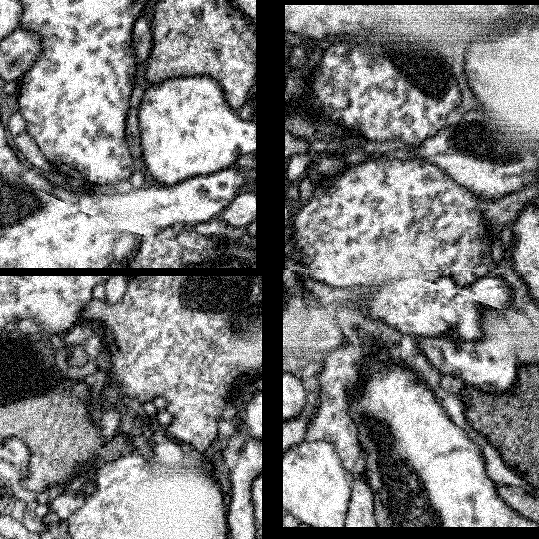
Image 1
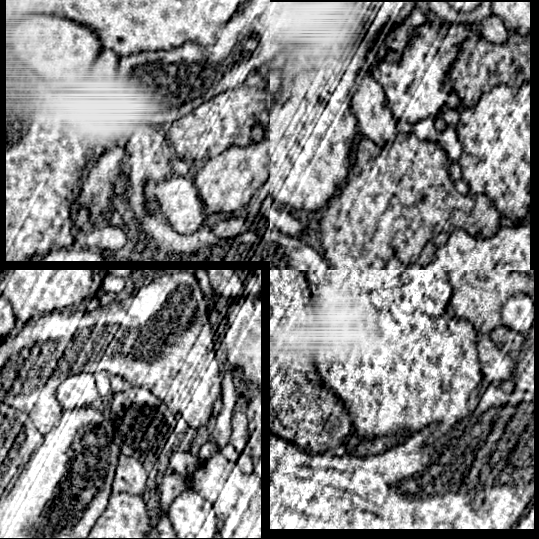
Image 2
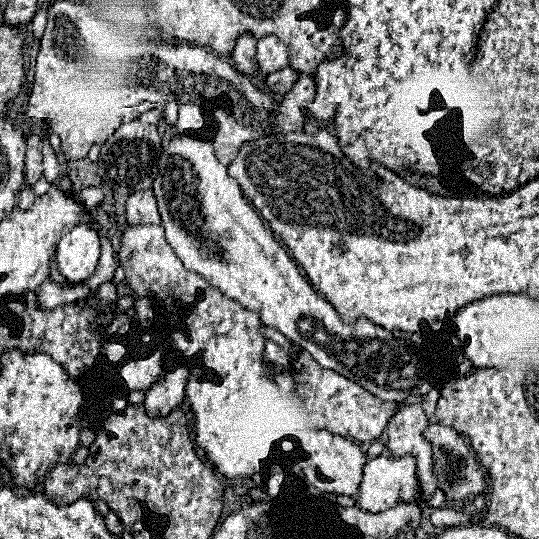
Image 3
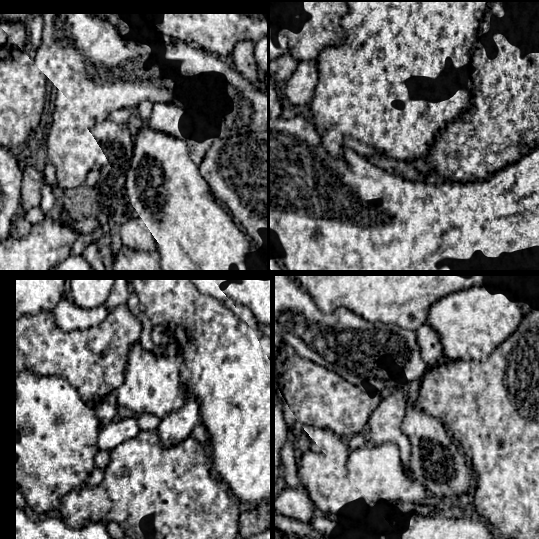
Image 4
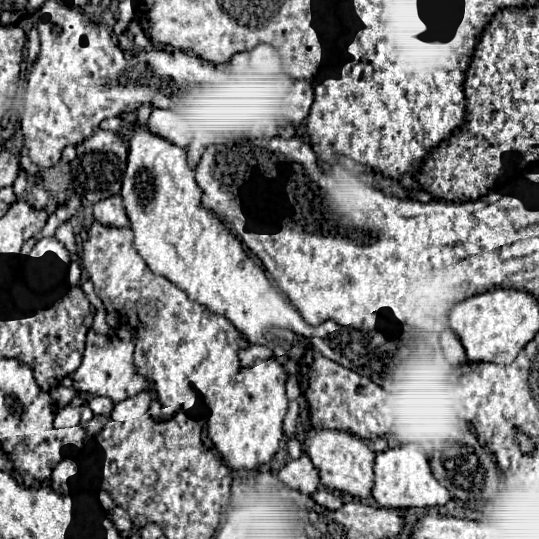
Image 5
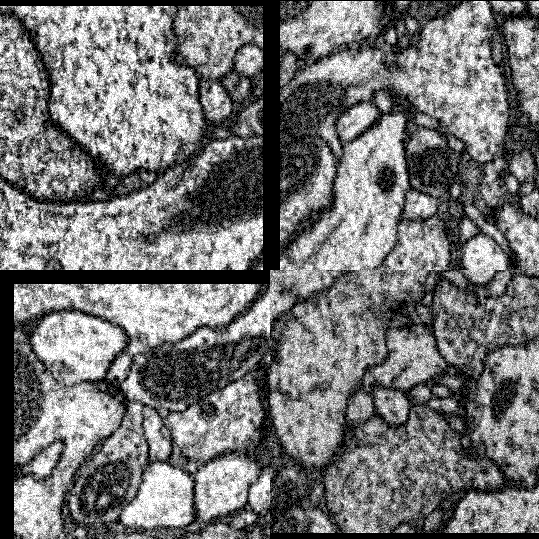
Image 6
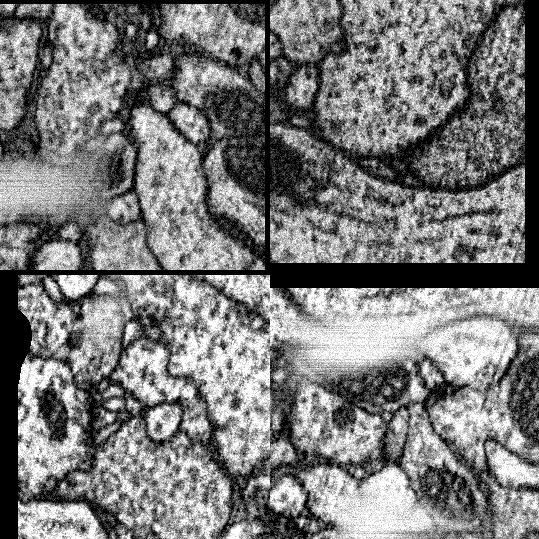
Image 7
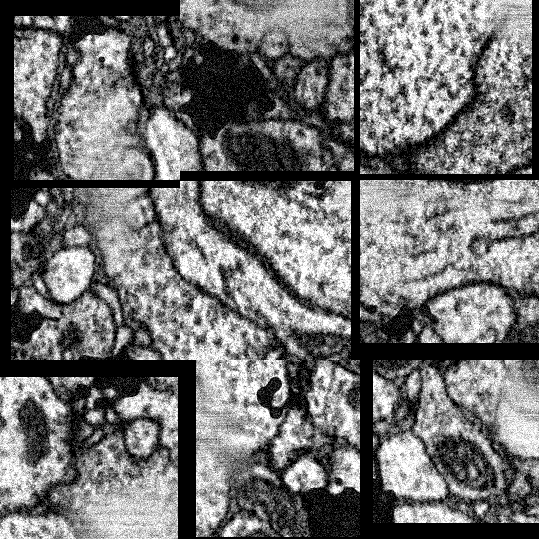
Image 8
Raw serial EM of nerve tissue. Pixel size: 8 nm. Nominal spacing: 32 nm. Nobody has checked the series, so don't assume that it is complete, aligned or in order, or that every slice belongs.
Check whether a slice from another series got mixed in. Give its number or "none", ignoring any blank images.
1

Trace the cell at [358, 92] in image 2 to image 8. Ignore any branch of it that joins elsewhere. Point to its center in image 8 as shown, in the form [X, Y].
[142, 437]

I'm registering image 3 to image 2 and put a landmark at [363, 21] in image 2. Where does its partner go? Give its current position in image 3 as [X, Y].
[179, 289]

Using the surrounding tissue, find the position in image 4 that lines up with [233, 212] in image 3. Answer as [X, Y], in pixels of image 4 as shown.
[205, 211]

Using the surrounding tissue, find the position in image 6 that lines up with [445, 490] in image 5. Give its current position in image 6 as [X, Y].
[125, 510]

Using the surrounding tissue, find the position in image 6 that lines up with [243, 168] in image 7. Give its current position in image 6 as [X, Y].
[300, 166]

